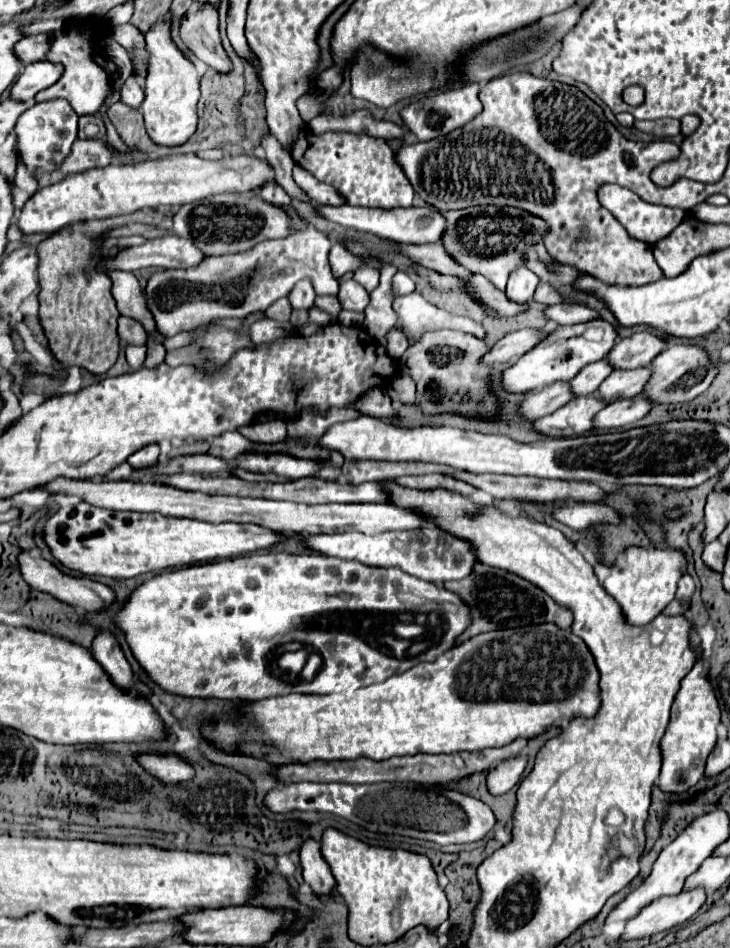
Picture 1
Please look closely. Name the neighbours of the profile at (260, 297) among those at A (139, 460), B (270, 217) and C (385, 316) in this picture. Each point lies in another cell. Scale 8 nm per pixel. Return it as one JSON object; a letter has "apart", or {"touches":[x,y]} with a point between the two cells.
{"A":"apart","B":{"touches":[258,244]},"C":{"touches":[368,302]}}

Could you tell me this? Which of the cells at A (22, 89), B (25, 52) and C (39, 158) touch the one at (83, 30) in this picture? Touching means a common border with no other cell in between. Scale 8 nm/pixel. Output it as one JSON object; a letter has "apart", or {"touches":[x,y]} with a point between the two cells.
{"A":{"touches":[55,82]},"B":{"touches":[48,46]},"C":{"touches":[63,99]}}

